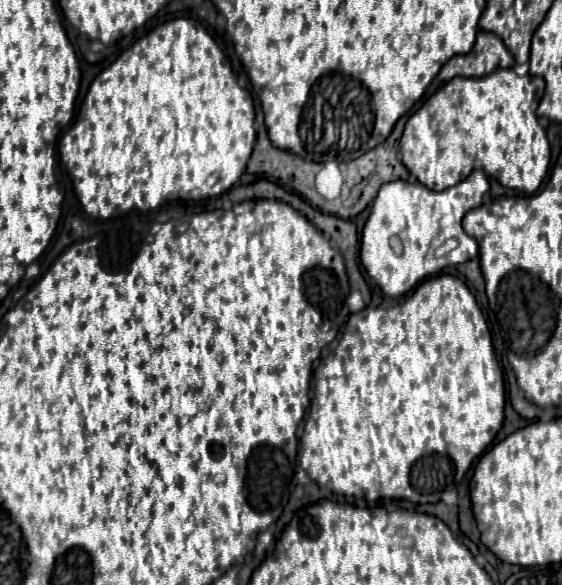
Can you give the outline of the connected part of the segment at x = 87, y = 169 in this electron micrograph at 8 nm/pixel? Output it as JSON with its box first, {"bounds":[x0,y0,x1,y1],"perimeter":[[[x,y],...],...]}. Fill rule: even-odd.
{"bounds":[59,18,255,218],"perimeter":[[[177,18],[171,22],[165,22],[163,26],[155,28],[149,32],[149,36],[137,40],[129,50],[125,50],[107,70],[103,70],[93,84],[89,86],[85,100],[78,111],[73,125],[67,130],[67,134],[59,142],[59,156],[61,162],[65,164],[67,170],[71,170],[71,180],[77,190],[79,202],[83,204],[87,216],[91,218],[115,218],[121,214],[127,214],[131,210],[155,210],[165,202],[175,202],[175,200],[203,200],[203,198],[213,198],[223,192],[227,192],[245,172],[247,160],[251,158],[253,144],[255,144],[255,110],[251,94],[241,88],[237,78],[233,73],[231,64],[215,44],[215,40],[207,34],[207,30],[197,22],[197,20],[187,20],[187,18]]]}

